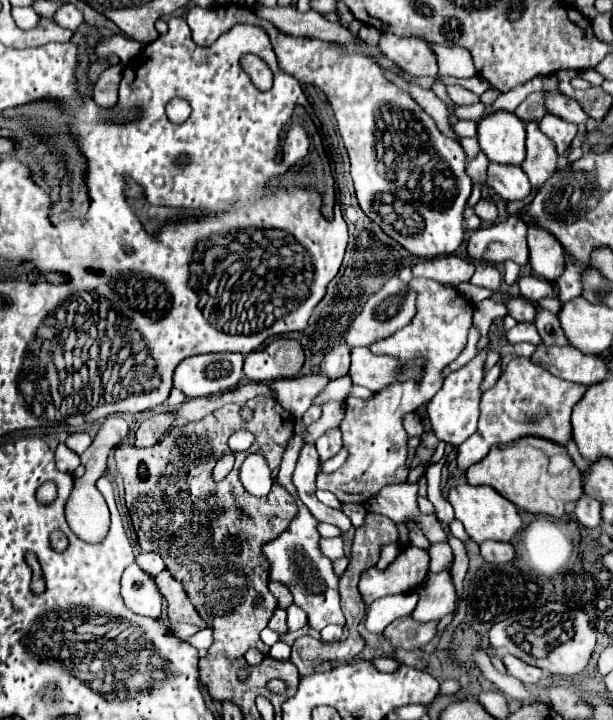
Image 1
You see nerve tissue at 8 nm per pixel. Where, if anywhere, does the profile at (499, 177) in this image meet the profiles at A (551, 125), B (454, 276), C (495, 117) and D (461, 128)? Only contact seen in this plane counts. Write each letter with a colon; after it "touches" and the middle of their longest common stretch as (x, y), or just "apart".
A: apart
B: apart
C: touches (505, 163)
D: apart

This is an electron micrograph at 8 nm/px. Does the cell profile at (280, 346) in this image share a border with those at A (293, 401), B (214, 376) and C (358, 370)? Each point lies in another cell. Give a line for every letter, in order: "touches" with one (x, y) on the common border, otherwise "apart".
A: touches (283, 377)
B: touches (242, 367)
C: apart

